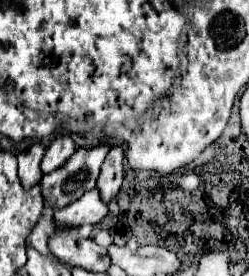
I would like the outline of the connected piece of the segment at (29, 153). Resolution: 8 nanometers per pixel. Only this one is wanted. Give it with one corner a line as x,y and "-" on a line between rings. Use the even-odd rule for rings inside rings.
35,143
25,153
19,153
19,157
17,157
19,159
19,181
21,181
23,189
31,189
43,177
41,167
39,167
43,153
45,153
45,147
41,143

